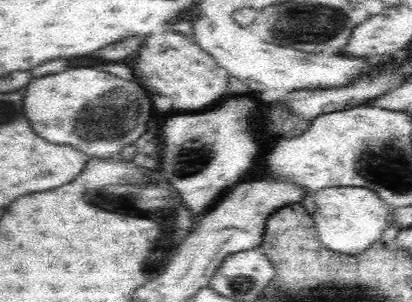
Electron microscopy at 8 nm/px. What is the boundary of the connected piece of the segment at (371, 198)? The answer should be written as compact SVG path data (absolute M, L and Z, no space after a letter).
M352 186L324 188L310 194L308 200L320 242L326 248L349 255L363 253L379 242L394 208L372 190Z

